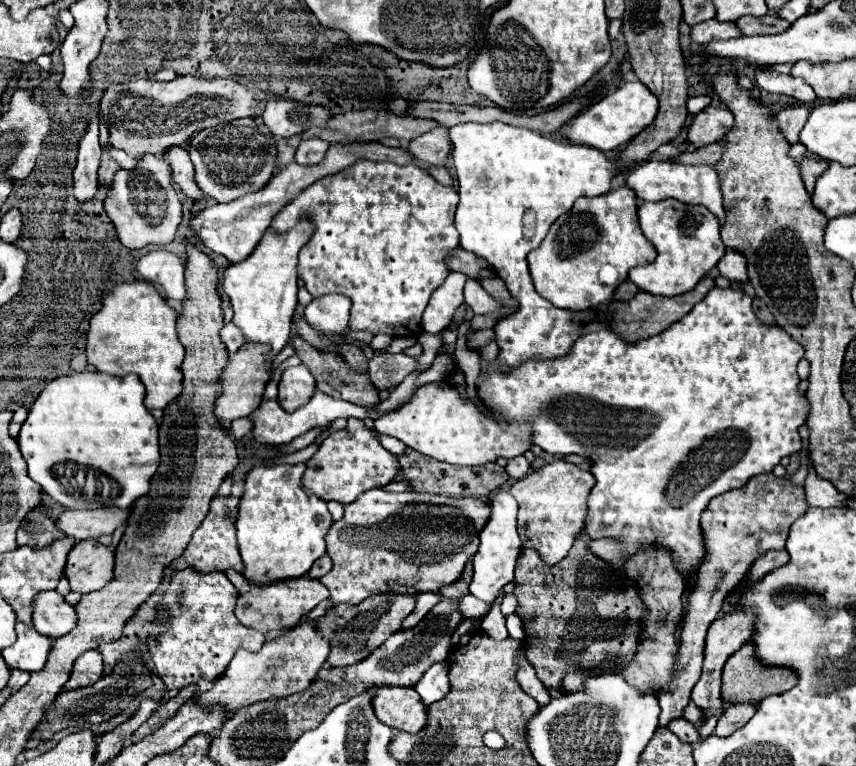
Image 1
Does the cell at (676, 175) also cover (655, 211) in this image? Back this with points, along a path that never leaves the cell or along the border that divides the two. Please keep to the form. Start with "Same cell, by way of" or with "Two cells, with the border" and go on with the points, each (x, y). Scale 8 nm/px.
Two cells, with the border (639, 201), (659, 202), (673, 198), (684, 204), (700, 205), (708, 208), (721, 225)

